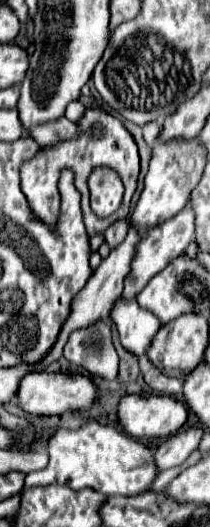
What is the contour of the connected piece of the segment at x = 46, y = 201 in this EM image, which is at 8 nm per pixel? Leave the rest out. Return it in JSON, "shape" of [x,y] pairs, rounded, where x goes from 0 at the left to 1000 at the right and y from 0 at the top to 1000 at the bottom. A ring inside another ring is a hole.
{"shape":[[[419,207],[410,218],[381,226],[371,237],[400,249],[371,268],[295,268],[295,275],[276,275],[276,283],[210,283],[162,302],[143,302],[143,306],[124,306],[105,313],[105,321],[95,321],[105,366],[124,370],[124,378],[143,385],[143,397],[162,400],[162,408],[257,431],[257,419],[271,419],[286,400],[276,342],[295,321],[343,321],[381,336],[381,343],[419,343],[438,321],[457,321],[457,317],[514,317],[514,321],[552,324],[571,332],[581,351],[590,351],[581,385],[571,385],[571,393],[562,393],[562,400],[543,408],[524,408],[505,416],[467,416],[467,435],[438,435],[457,427],[419,427],[429,431],[419,442],[448,446],[448,442],[495,442],[514,427],[533,427],[543,419],[562,419],[562,416],[581,416],[581,412],[610,408],[619,378],[629,378],[629,366],[648,362],[648,343],[657,343],[657,324],[667,324],[667,302],[657,302],[657,279],[648,279],[629,256],[600,249],[600,241],[581,237],[581,230],[562,230],[524,214],[495,214],[495,211],[467,211],[467,207]],[[438,241],[476,245],[467,260],[429,256],[419,245],[438,245]]]}

